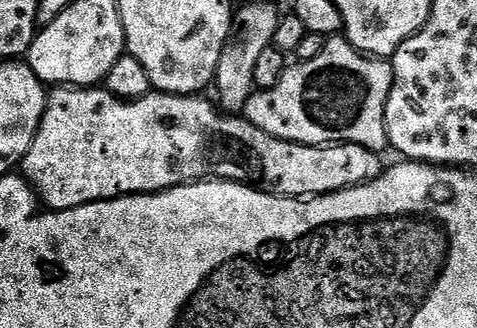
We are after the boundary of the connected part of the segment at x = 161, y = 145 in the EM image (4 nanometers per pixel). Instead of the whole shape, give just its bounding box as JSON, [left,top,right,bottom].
[20,86,384,212]

